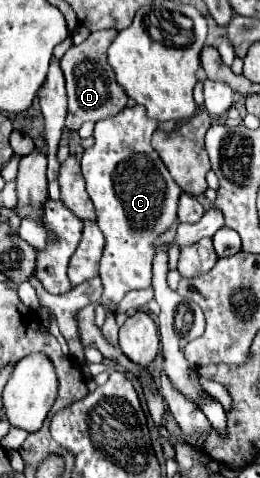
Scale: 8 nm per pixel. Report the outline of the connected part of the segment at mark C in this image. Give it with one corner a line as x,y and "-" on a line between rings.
141,106
125,108
117,116
95,124
93,130
95,144
87,148
81,156
81,170
87,182
87,194
97,212
97,226
105,236
105,250
99,264
99,274
103,282
101,306
111,310
113,314
117,312
117,304
127,292
147,288
151,284
151,264
157,254
155,240
177,220
177,202
183,190
175,184
165,164
151,148
151,136
157,130
157,124
159,124
157,120
147,118
145,108

